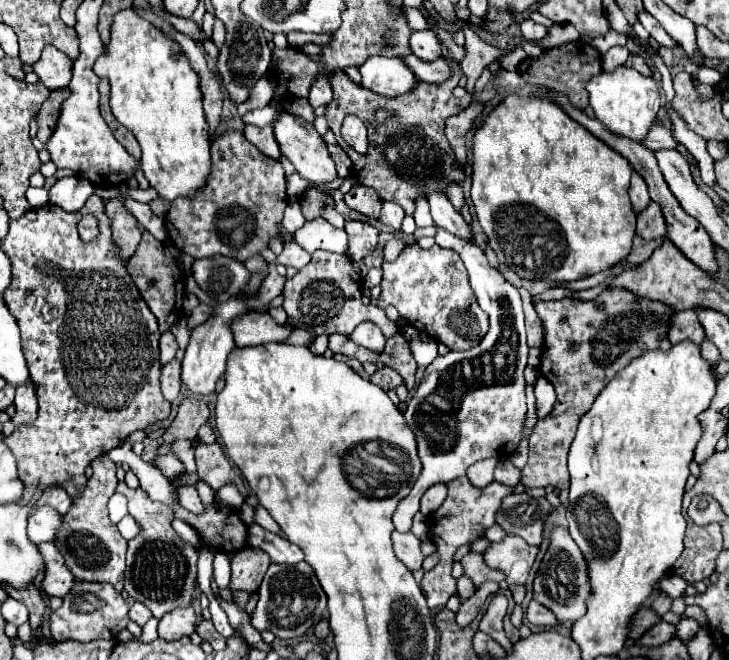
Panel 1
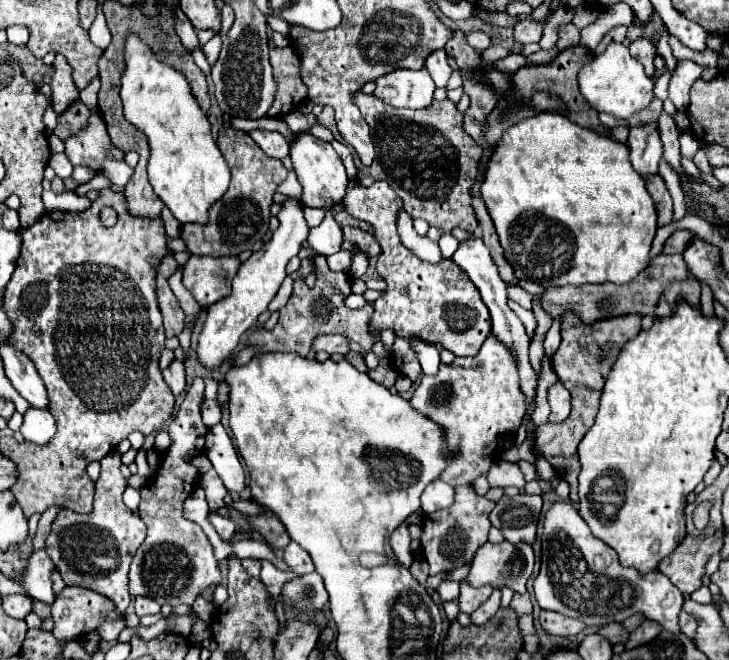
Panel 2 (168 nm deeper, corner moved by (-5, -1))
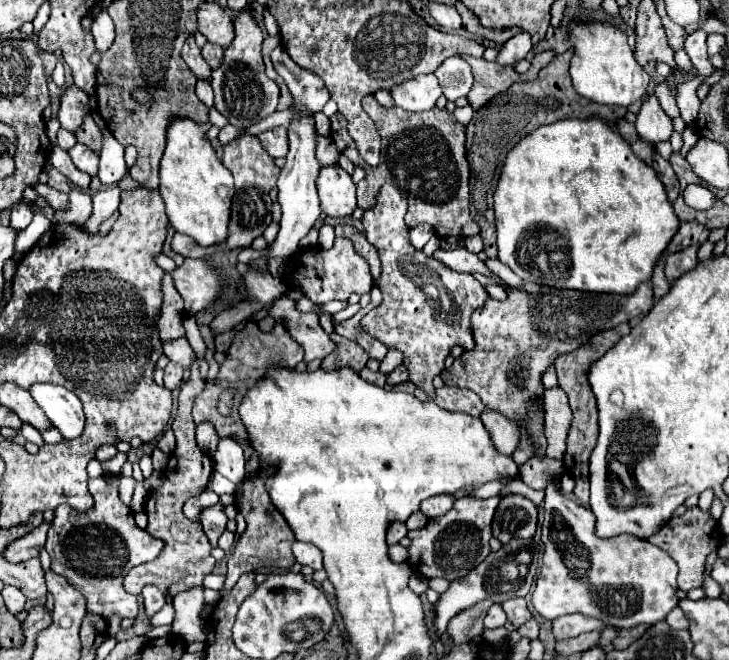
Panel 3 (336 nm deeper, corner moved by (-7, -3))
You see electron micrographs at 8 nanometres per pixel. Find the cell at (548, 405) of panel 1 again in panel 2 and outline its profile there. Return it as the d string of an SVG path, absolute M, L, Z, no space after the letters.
M560 382L550 386L548 402L550 402L550 408L552 408L548 422L564 422L570 414L570 394Z

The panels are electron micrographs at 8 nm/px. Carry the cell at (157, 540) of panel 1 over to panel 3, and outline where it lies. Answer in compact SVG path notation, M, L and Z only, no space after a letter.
M196 360L192 362L190 370L192 370L192 374L190 374L188 382L180 388L178 414L172 422L172 432L176 436L176 448L162 472L162 484L148 496L146 506L144 506L144 512L148 516L146 532L154 538L160 538L164 542L164 548L152 562L140 564L126 574L124 588L136 596L142 592L144 586L152 584L152 586L158 586L166 598L174 598L180 592L202 586L202 580L206 578L206 574L212 572L212 568L216 564L214 556L210 554L212 546L210 546L206 534L202 532L202 524L192 522L182 514L184 502L192 496L202 494L210 480L210 474L212 474L212 458L208 454L200 452L200 448L196 446L196 438L194 438L196 424L192 420L192 404L194 404L194 398L204 390L204 382L200 380Z

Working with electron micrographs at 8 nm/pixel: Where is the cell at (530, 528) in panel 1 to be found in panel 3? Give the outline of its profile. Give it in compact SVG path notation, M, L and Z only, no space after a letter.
M518 494L504 496L496 508L492 532L500 542L510 542L512 538L532 538L536 532L538 506Z

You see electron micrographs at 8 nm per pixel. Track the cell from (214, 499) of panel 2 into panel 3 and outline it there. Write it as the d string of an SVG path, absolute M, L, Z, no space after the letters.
M222 502L206 508L206 510L200 514L200 520L202 520L202 528L204 528L210 544L216 546L216 544L218 544L218 538L220 538L220 534L224 532L224 528L226 528L228 522L228 518L226 514L224 514Z

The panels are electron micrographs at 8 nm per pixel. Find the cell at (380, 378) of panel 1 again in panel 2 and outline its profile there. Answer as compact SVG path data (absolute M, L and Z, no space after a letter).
M382 362L378 368L368 370L368 376L370 376L374 382L378 382L378 384L382 384L382 386L386 386L386 388L392 388L398 372L396 372L390 364L384 364L384 362Z

